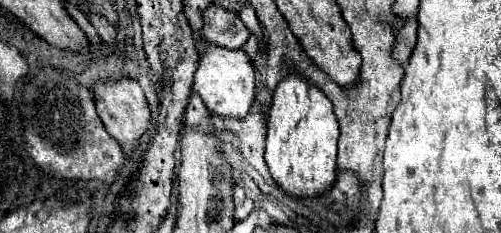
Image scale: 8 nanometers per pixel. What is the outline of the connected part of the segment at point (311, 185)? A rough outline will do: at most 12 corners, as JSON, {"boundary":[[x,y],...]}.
{"boundary":[[290,73],[272,95],[266,163],[298,199],[336,181],[330,99]]}

